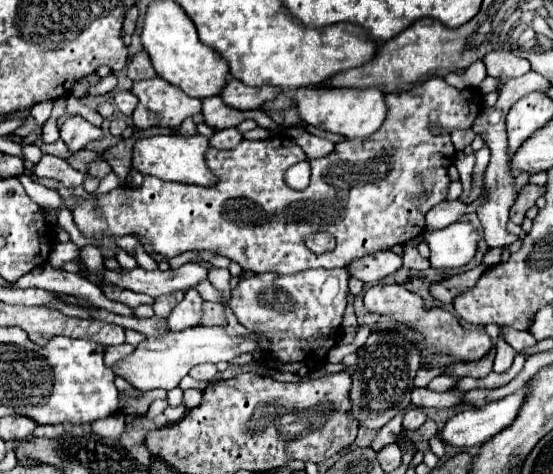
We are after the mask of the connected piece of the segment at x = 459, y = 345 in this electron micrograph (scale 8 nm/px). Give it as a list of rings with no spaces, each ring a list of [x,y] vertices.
[[[400,284],[370,286],[364,294],[364,304],[370,312],[386,314],[386,316],[394,318],[396,322],[406,322],[408,326],[416,328],[416,332],[424,336],[426,346],[430,346],[436,354],[450,354],[450,356],[456,356],[460,360],[474,362],[474,360],[480,360],[492,346],[492,340],[484,330],[464,330],[448,310],[442,310],[442,308],[426,310],[422,304],[422,298],[418,294],[408,292]]]

